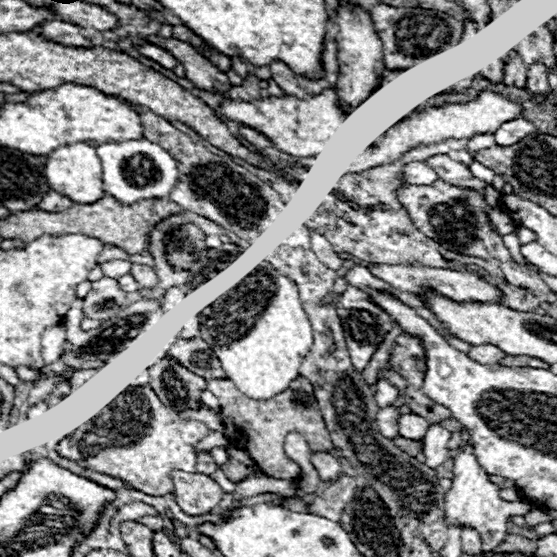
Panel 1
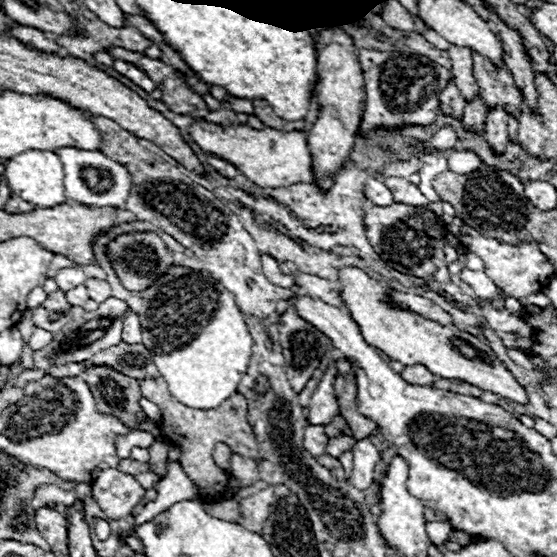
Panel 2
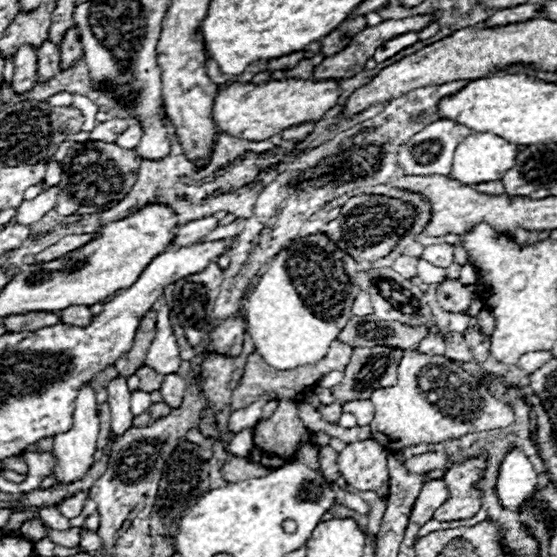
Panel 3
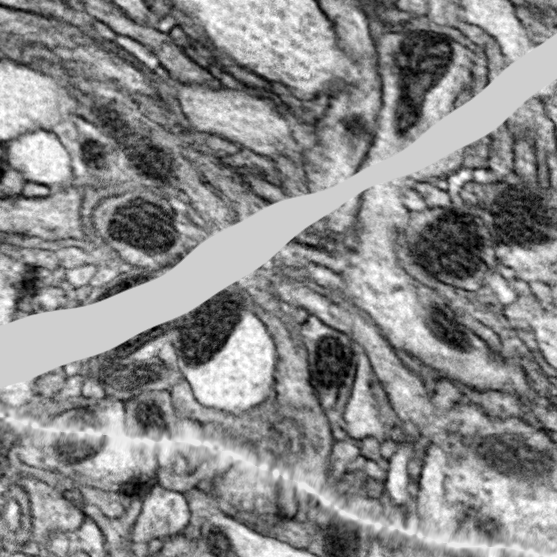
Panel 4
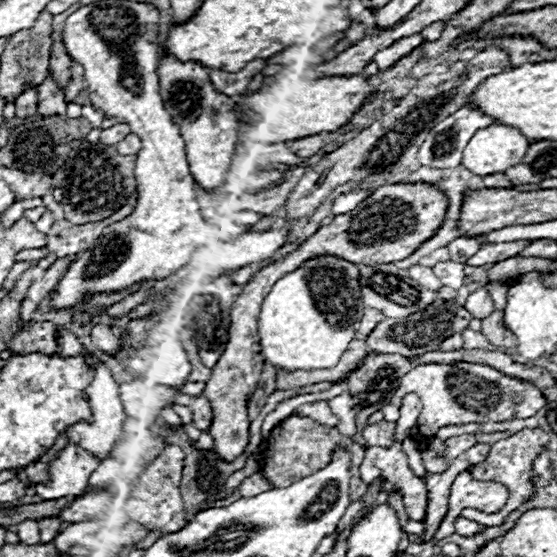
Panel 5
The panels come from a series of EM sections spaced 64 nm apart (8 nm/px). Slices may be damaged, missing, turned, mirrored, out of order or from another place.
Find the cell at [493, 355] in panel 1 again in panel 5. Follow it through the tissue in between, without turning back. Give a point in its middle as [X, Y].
[102, 340]

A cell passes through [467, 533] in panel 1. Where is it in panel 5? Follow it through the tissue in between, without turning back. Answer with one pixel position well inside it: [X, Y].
[92, 505]

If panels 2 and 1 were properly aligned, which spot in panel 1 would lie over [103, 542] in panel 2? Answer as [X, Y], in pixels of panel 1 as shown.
[185, 544]

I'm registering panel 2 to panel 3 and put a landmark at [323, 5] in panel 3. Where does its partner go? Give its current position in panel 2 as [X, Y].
[207, 43]

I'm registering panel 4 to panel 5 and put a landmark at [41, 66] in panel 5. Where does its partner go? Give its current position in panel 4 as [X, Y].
[513, 134]

